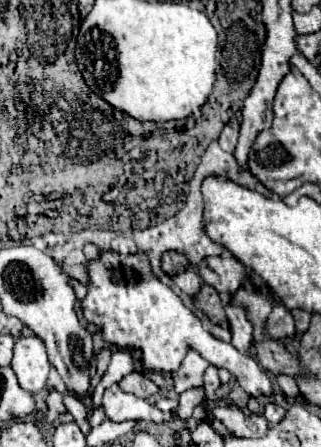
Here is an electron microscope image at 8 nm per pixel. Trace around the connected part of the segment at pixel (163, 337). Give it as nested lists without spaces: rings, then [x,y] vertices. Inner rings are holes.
[[[104,252],[94,262],[88,262],[88,296],[82,300],[84,318],[102,328],[104,340],[118,348],[140,350],[140,362],[144,370],[176,372],[186,346],[198,350],[212,366],[230,370],[244,392],[250,396],[272,396],[274,388],[266,372],[252,356],[240,354],[232,344],[214,338],[202,322],[182,304],[182,300],[160,280],[154,278],[146,256],[142,254],[116,254]]]

